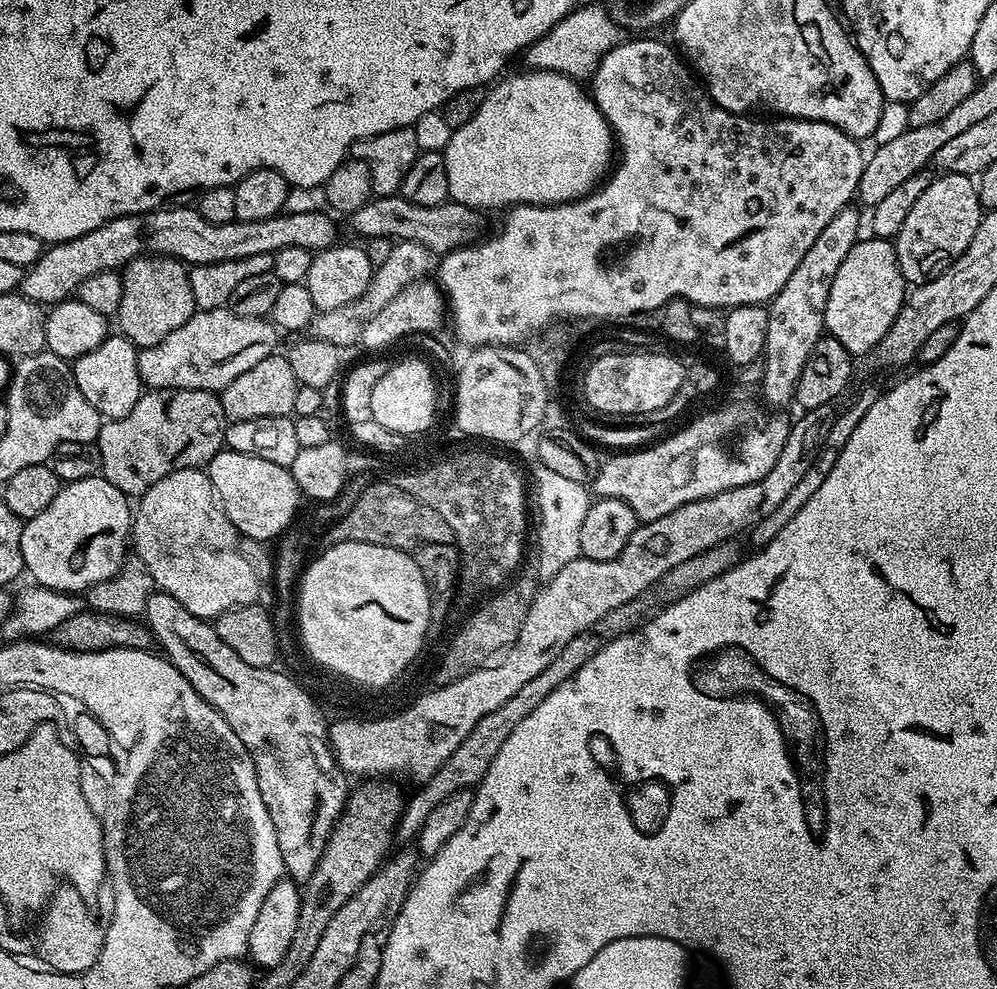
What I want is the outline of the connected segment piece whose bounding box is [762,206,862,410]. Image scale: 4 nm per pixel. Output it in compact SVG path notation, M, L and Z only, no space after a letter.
M849 206L838 210L838 214L834 214L834 218L826 222L822 234L814 238L814 246L810 246L810 250L802 254L802 262L794 266L794 274L786 278L786 286L782 286L782 290L778 290L776 297L767 305L762 400L769 409L780 410L785 407L783 404L793 403L802 366L806 366L806 358L810 358L810 350L814 350L820 337L825 335L826 298L830 298L830 286L834 286L834 274L838 274L838 266L842 266L846 254L850 254L850 250L862 236L860 232L862 216L860 220L859 211L861 212L859 207Z

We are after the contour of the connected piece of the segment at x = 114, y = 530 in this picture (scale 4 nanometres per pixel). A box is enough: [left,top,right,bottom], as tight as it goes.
[22,475,133,593]

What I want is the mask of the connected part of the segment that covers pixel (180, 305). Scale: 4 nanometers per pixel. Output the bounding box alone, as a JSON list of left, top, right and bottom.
[116,256,197,349]

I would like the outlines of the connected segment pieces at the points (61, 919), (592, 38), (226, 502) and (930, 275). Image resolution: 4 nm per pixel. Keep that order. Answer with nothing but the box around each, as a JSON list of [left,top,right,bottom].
[[40,886,104,972],[526,2,622,78],[206,450,302,541],[894,172,981,285]]

